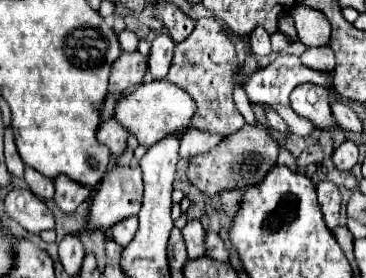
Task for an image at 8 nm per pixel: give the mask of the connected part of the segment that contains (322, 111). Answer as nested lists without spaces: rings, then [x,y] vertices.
[[[297,85],[289,97],[289,105],[299,117],[309,119],[317,129],[331,131],[334,148],[345,141],[345,135],[335,123],[335,117],[329,107],[329,91],[321,85]]]

